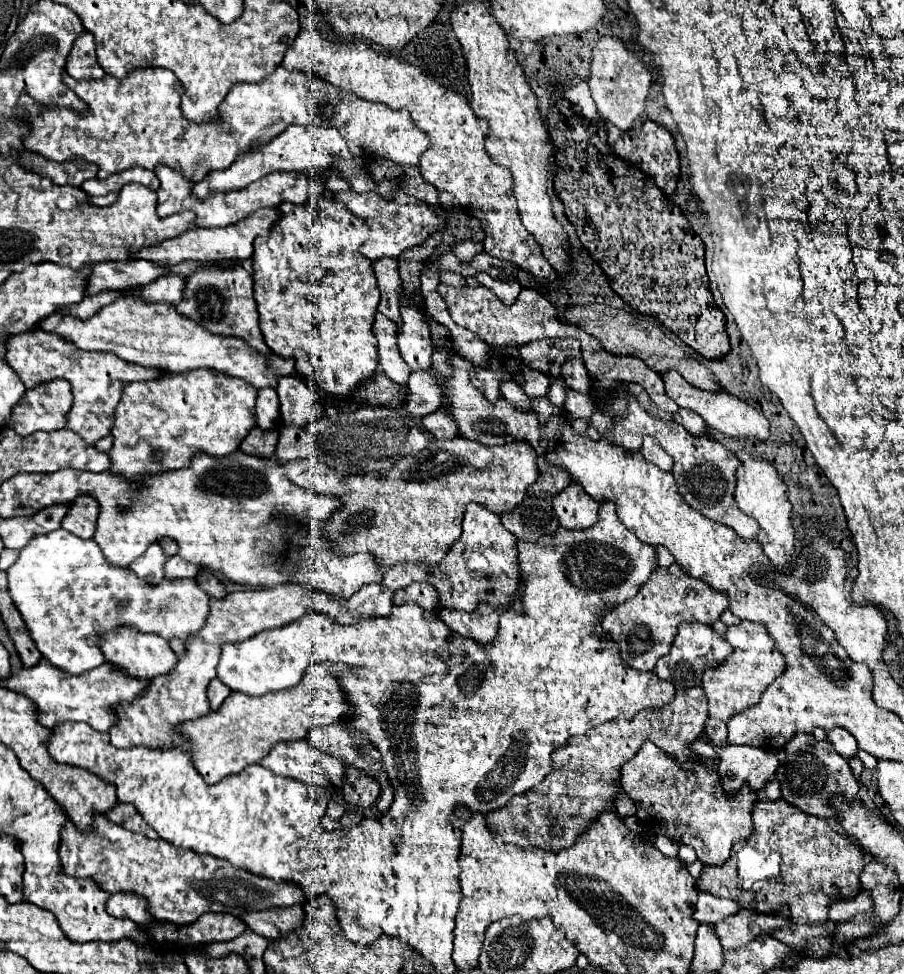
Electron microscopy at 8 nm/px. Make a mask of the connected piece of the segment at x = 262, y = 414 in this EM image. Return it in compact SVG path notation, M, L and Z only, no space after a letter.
M261 389L259 397L257 397L257 407L255 407L255 417L257 417L257 425L261 429L273 429L279 421L281 415L277 415L279 411L279 399L275 389Z

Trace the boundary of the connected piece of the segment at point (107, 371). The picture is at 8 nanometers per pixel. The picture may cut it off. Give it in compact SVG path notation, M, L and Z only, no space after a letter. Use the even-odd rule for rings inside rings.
M33 327L27 333L13 335L5 341L5 361L7 365L19 375L27 389L33 389L45 381L53 379L67 379L73 387L73 407L67 415L67 429L79 433L87 443L95 443L97 439L111 433L113 425L113 411L121 397L123 385L131 381L147 381L157 379L163 373L157 369L133 365L129 361L119 359L113 353L101 351L81 351L75 345L59 339L59 335L45 333Z

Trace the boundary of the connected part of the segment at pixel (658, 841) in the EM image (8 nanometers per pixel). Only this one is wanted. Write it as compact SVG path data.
M655 837L655 847L665 855L665 857L677 857L679 845L673 839L667 837Z

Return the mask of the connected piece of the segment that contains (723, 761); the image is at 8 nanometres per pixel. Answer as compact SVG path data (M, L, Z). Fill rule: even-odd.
M705 733L700 738L719 753L719 777L723 791L729 797L737 795L743 785L749 785L749 789L757 793L775 777L779 761L773 753L749 745L717 747L707 739Z

